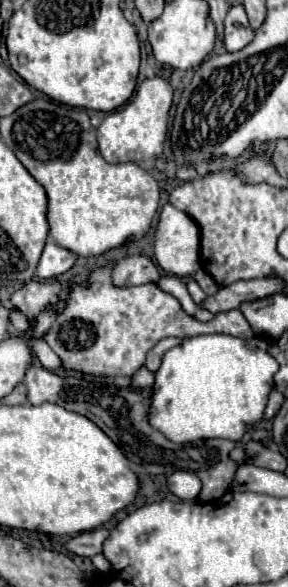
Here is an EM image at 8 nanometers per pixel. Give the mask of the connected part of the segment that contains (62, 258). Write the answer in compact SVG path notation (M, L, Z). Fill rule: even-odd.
M47 242L43 256L39 260L37 266L37 278L41 280L49 280L49 278L57 278L61 274L65 274L73 264L75 264L77 256L65 248L61 248L55 242Z

